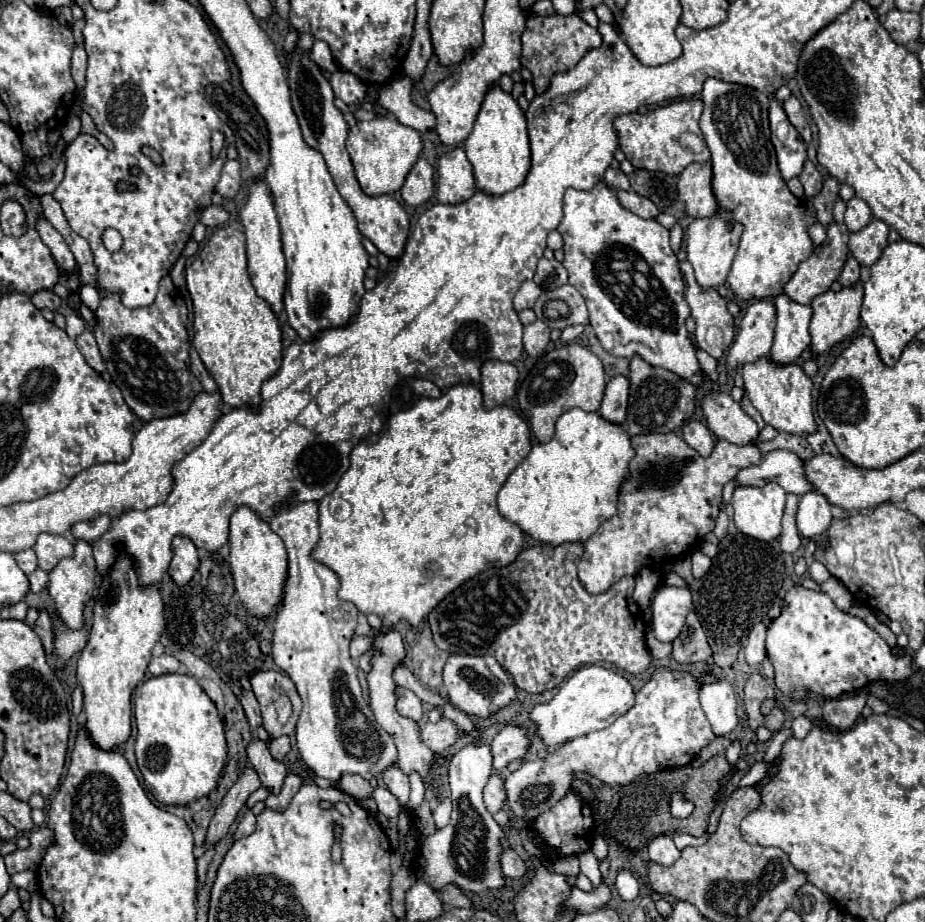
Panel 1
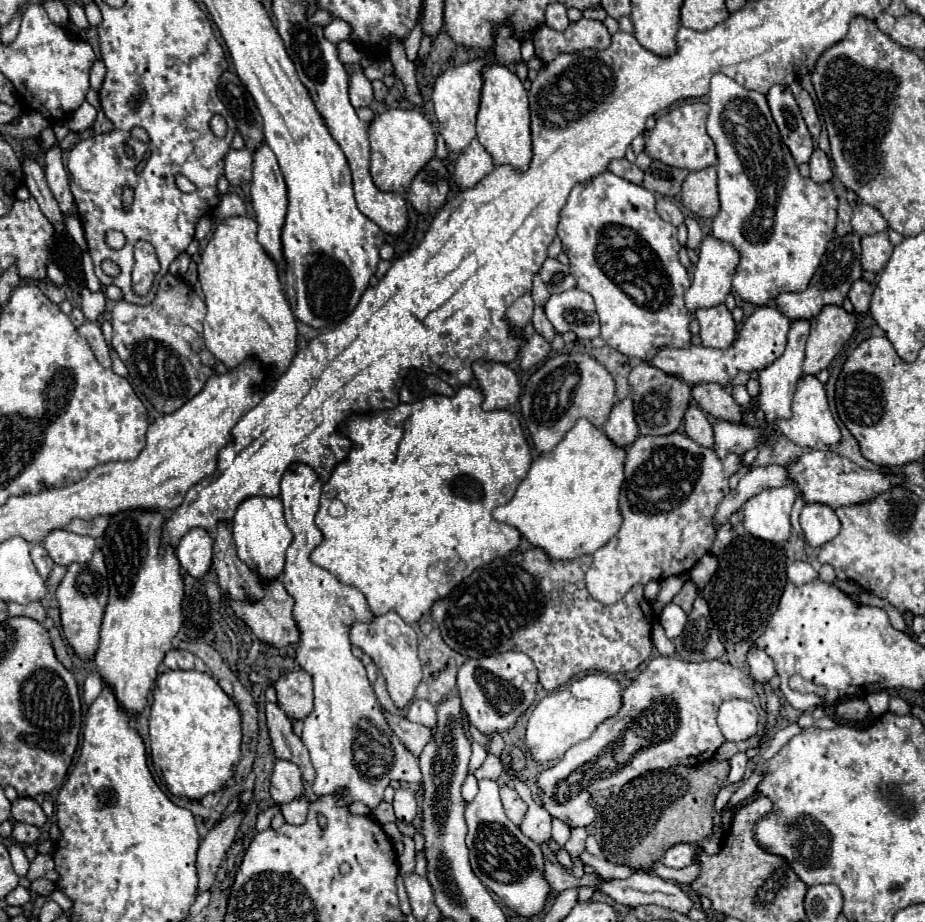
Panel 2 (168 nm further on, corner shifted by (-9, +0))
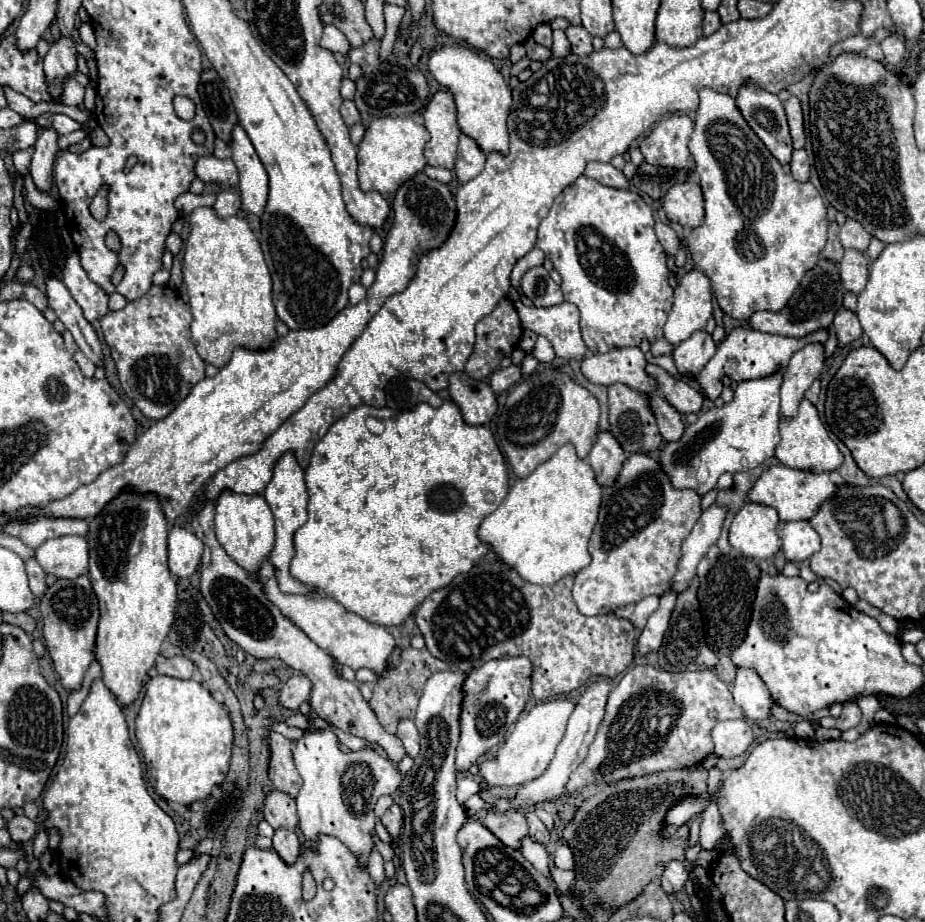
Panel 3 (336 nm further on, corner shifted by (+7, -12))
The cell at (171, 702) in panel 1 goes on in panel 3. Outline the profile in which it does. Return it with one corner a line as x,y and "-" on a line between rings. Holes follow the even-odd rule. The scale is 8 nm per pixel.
158,674
146,682
146,696
136,716
136,740
154,790
168,802
188,806
208,798
212,786
224,782
234,734
228,712
202,684

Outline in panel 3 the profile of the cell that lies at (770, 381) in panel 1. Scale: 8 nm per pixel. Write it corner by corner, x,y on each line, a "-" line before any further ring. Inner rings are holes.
802,400
798,414
794,418
782,418
780,420
780,444
776,448
776,458
790,468
798,468
798,470
808,470
808,472
834,472
842,466
844,462
844,454
838,450
836,442
828,436
814,404
810,400

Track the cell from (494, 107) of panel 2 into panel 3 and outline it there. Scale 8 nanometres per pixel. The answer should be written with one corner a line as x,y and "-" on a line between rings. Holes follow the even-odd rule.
442,46
440,50
430,54
428,70
454,96
458,110
458,126
462,128
462,132
472,136
486,154
494,150
506,154
508,152
506,118
512,106
512,92
506,86
502,74
494,68
492,60
486,60
484,56
480,56
476,50
468,46
464,48

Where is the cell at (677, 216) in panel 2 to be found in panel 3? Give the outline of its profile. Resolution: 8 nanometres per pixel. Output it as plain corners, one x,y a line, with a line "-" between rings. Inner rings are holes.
656,222
654,230
656,230
656,236
658,236
658,240
660,240
660,244
662,244
662,248
666,250
668,256
674,256
680,248
684,248
682,240
678,238
678,234
676,234
668,224

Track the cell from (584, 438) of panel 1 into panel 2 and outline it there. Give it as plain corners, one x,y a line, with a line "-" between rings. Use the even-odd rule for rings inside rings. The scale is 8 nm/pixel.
580,418
552,452
540,454
532,462
526,478
520,482
512,500
500,508
494,508
492,516
498,522
518,528
532,546
544,548
544,552
552,560
572,560
584,554
594,554
620,530
622,524
618,496
624,482
624,460
626,448
620,448
618,444
608,440
602,428
596,428
588,420

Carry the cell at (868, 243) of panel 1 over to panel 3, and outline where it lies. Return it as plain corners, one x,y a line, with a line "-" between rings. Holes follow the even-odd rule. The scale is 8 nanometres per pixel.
846,250
840,262
840,280
846,292
860,294
868,282
868,260
858,250

